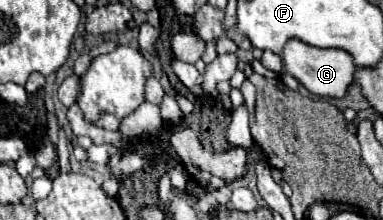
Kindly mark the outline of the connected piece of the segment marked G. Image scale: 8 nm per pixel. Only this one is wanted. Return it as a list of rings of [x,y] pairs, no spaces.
[[[293,39],[289,41],[289,45],[285,45],[281,57],[283,57],[285,69],[313,95],[343,99],[349,91],[349,85],[353,83],[353,73],[355,73],[353,57],[349,57],[349,53],[345,53],[343,49],[317,49],[317,47],[305,45],[303,41]]]

